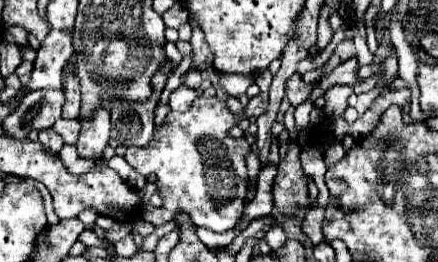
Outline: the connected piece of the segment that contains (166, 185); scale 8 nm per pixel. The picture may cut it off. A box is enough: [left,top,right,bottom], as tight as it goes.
[126,98,250,232]

